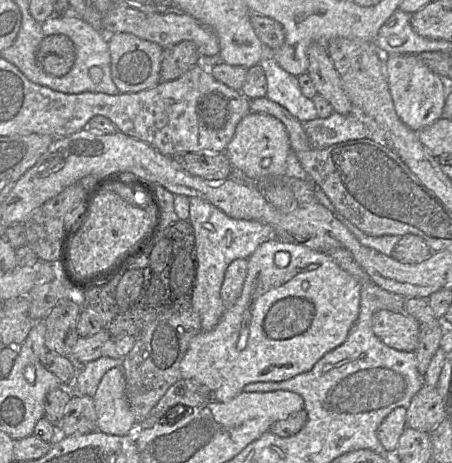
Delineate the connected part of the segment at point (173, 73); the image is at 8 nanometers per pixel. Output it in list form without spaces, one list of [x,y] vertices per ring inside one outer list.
[[[182,41],[168,47],[161,57],[161,81],[175,80],[196,65],[201,65],[201,54],[193,42]]]

